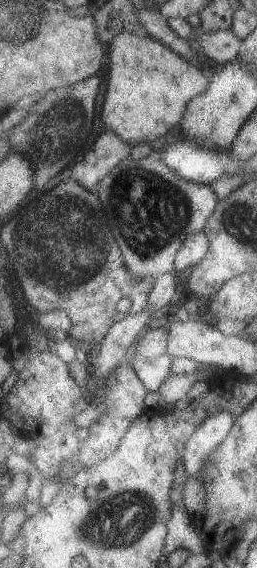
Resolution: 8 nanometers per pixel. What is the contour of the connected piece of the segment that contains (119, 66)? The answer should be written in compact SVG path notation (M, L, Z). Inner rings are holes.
M140 30L118 33L117 37L108 43L108 48L108 90L100 118L108 130L114 131L121 139L132 145L145 143L152 146L152 142L156 145L160 143L162 141L160 138L164 134L168 134L174 126L181 124L191 100L207 93L210 88L212 78L202 68L156 38L144 36Z

